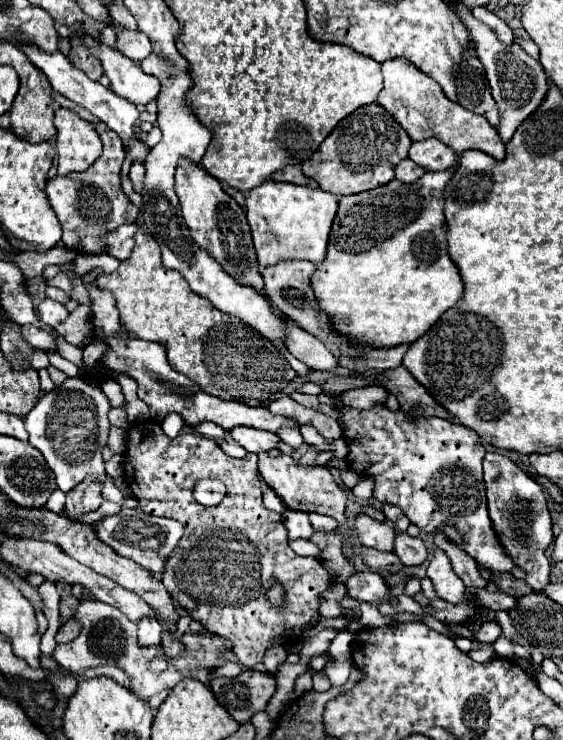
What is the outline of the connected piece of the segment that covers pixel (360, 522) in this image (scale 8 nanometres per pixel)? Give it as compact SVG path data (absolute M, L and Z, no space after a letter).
M359 514L351 518L351 526L357 530L359 540L363 546L381 550L381 552L393 552L395 548L395 530L389 524L381 524L367 514Z

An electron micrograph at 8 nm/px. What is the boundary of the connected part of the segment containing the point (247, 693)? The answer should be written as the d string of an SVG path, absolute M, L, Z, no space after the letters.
M245 670L235 678L213 678L209 686L219 704L241 724L265 710L269 698L277 690L273 674L257 670Z

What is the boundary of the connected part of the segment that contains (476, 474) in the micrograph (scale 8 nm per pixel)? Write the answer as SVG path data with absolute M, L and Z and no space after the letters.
M339 404L335 410L349 446L347 464L357 476L373 478L373 496L377 500L399 506L411 524L429 536L443 532L447 540L463 548L477 564L489 570L507 572L515 568L515 564L503 556L487 516L481 468L485 448L471 428L443 418L407 420L401 408L389 410L383 404L369 410Z

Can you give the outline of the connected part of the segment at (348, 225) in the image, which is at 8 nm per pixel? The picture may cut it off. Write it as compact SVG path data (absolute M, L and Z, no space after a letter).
M449 168L449 170L443 170L443 172L425 172L425 176L421 176L413 184L403 184L399 180L391 180L389 184L379 186L375 190L367 190L367 192L359 192L359 194L339 198L337 216L333 220L331 236L329 236L329 242L327 242L327 256L317 266L317 270L311 274L311 288L313 288L315 300L317 300L319 312L323 312L331 320L331 326L333 326L335 332L341 332L353 344L373 346L373 348L393 348L393 346L399 346L399 344L411 344L417 338L421 338L439 320L439 316L445 310L449 310L451 306L455 306L459 302L459 296L463 294L463 284L459 280L459 272L457 272L455 264L451 264L451 258L447 256L447 244L445 244L447 228L445 228L445 216L443 216L443 188L445 188L445 182L451 180L453 172L455 172L455 168Z

